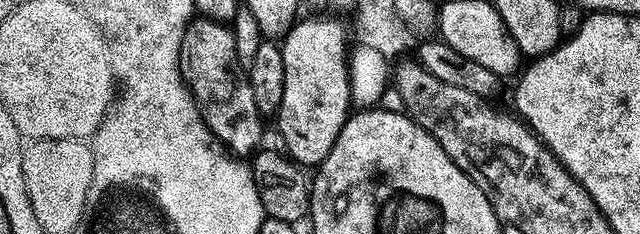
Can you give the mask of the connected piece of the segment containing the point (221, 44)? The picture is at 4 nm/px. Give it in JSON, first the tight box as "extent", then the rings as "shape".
{"extent":[179,18,264,158],"shape":[[[206,18],[192,19],[179,42],[179,72],[211,135],[228,153],[247,158],[262,145],[259,143],[263,140],[264,117],[253,98],[251,83],[238,67],[233,66],[234,47],[235,37],[226,23]]]}

